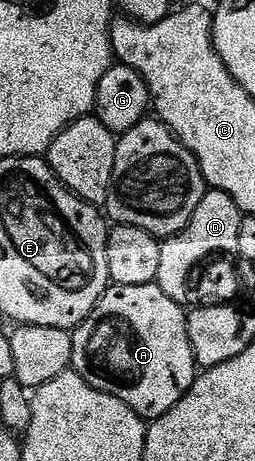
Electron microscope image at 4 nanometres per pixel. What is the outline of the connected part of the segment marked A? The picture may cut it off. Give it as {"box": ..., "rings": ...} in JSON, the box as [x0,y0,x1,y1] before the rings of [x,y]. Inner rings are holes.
{"box":[71,284,197,420],"rings":[[[158,284],[149,286],[110,285],[93,308],[93,312],[80,326],[76,326],[73,340],[71,369],[109,396],[117,396],[137,416],[154,420],[165,416],[189,392],[197,377],[193,344],[189,344],[188,311],[173,301]]]}

